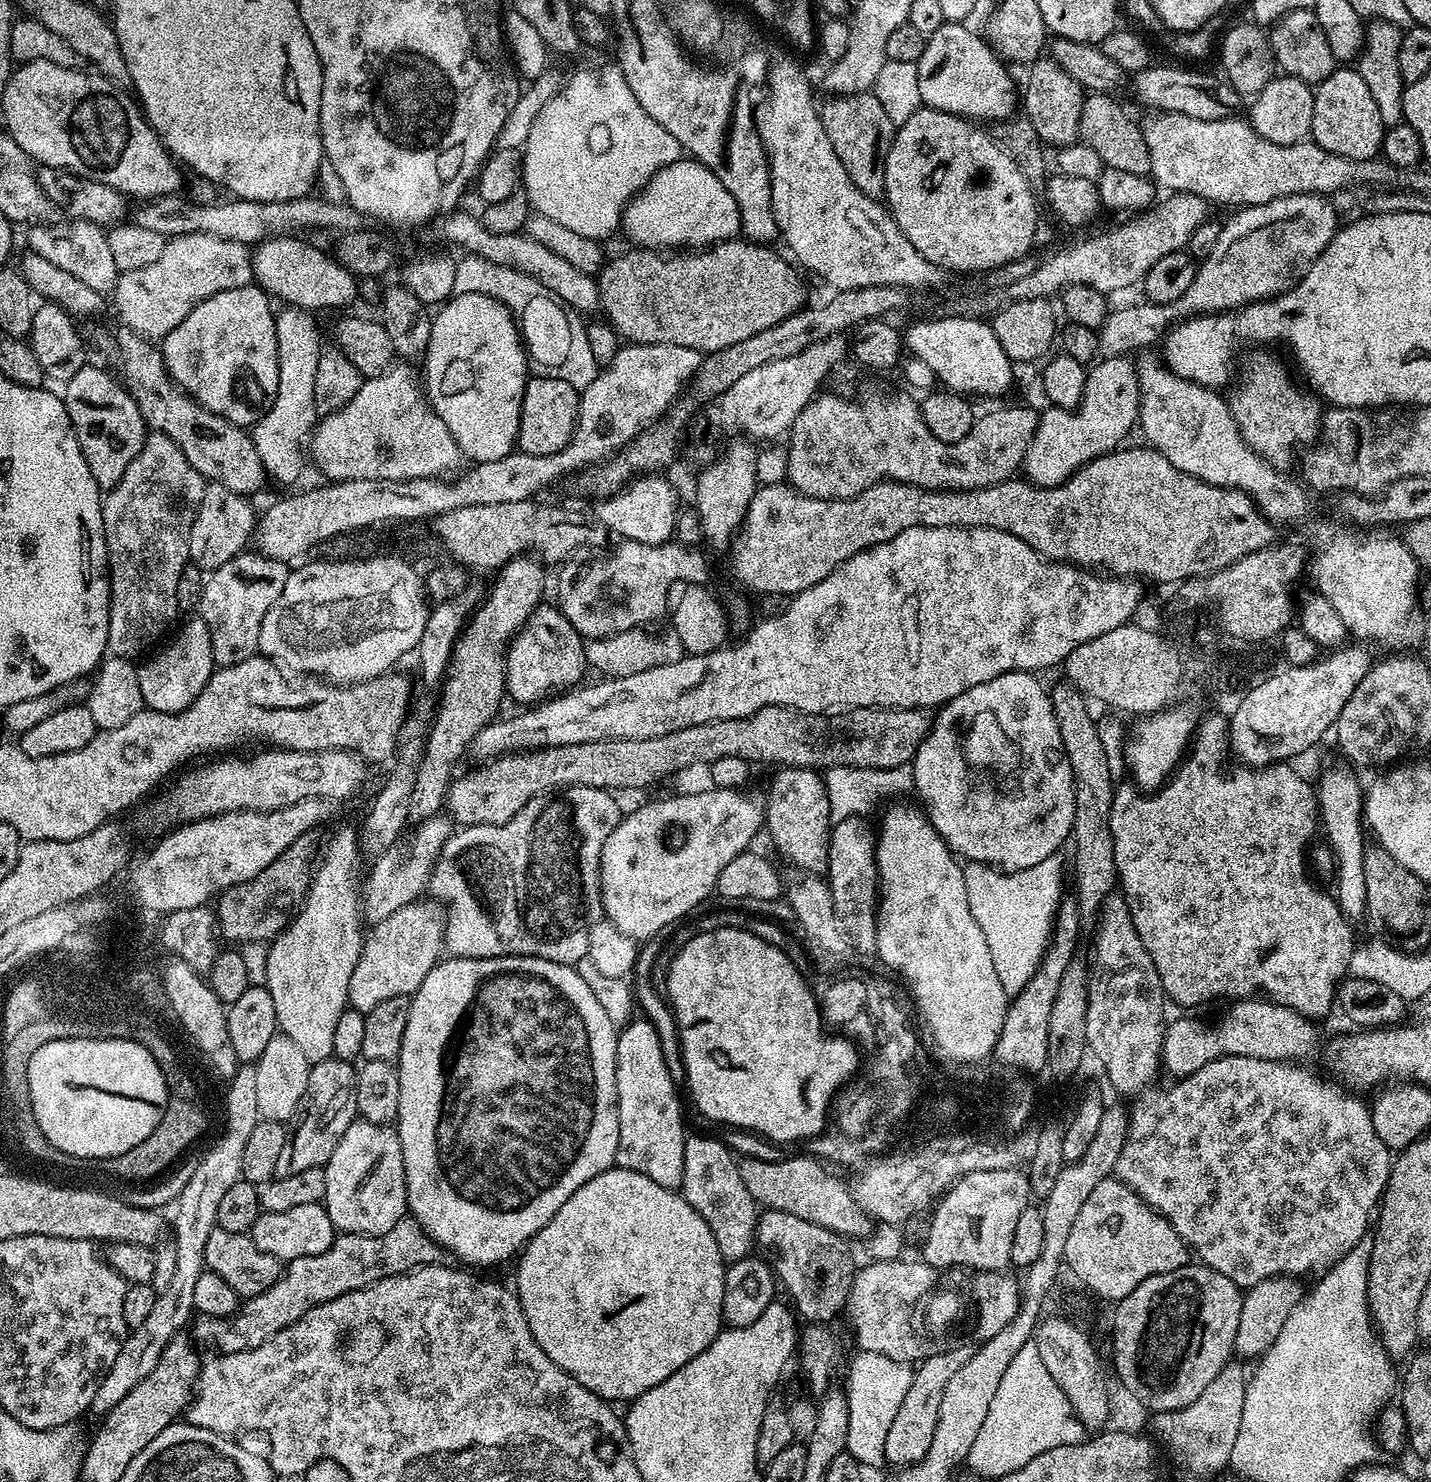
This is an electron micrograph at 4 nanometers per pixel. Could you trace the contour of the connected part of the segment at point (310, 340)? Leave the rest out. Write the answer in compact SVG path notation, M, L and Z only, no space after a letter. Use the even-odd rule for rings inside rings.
M284 306L275 313L276 341L278 342L278 394L270 406L270 410L261 420L257 420L250 435L258 454L264 463L264 471L280 484L292 484L300 476L306 464L306 452L300 449L300 443L309 439L314 425L317 423L316 403L314 402L314 378L318 370L318 358L322 351L322 343L316 337L316 320L306 308Z

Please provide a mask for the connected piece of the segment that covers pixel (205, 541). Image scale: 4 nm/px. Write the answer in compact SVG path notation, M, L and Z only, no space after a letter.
M205 483L202 502L194 514L194 526L190 526L189 561L202 569L211 570L226 566L230 558L245 551L258 524L258 512L252 509L252 502L247 496L240 496L234 490L226 490L226 486Z

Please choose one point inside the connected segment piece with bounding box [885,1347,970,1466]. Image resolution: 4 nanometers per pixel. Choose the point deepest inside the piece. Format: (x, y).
(912, 1429)

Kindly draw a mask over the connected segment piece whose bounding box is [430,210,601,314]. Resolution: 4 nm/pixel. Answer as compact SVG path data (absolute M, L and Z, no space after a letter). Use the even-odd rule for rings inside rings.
M453 211L451 214L441 215L431 221L430 229L440 240L445 240L448 244L457 244L464 248L465 253L481 256L498 266L512 267L526 274L530 279L536 279L550 294L559 298L560 303L567 306L577 314L584 312L601 311L600 306L600 285L591 275L576 269L565 258L560 258L551 250L538 244L531 237L515 232L514 234L490 234L486 226L480 223L475 215L468 212ZM453 215L453 216L452 216Z

